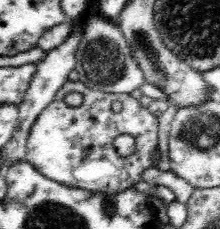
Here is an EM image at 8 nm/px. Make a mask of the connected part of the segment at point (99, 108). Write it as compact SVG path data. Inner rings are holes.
M67 80L55 94L53 102L49 104L37 117L29 133L26 144L26 161L33 165L37 171L55 182L68 187L81 187L106 195L114 195L124 190L135 188L137 182L144 180L142 174L150 168L157 167L159 160L154 160L153 156L158 152L158 133L160 130L159 117L151 114L148 107L143 107L139 99L135 99L130 93L110 93L105 91L91 90L85 86L81 80L73 82ZM71 92L83 94L83 102L77 107L69 106L63 98ZM120 102L121 110L115 111L113 103ZM121 134L129 134L134 138L135 148L128 156L117 153L113 141Z

